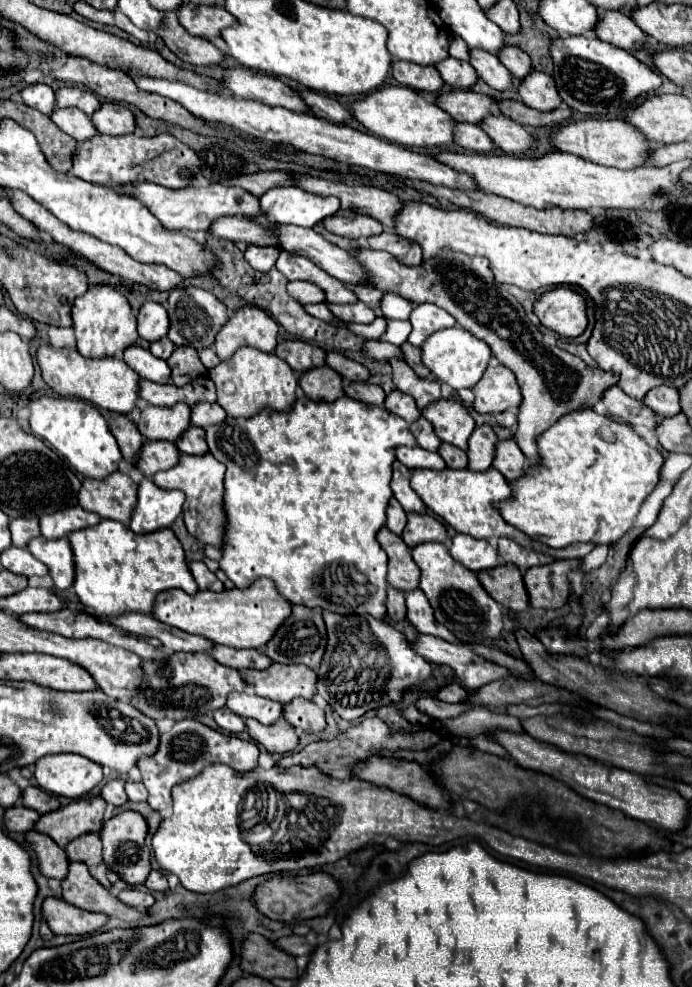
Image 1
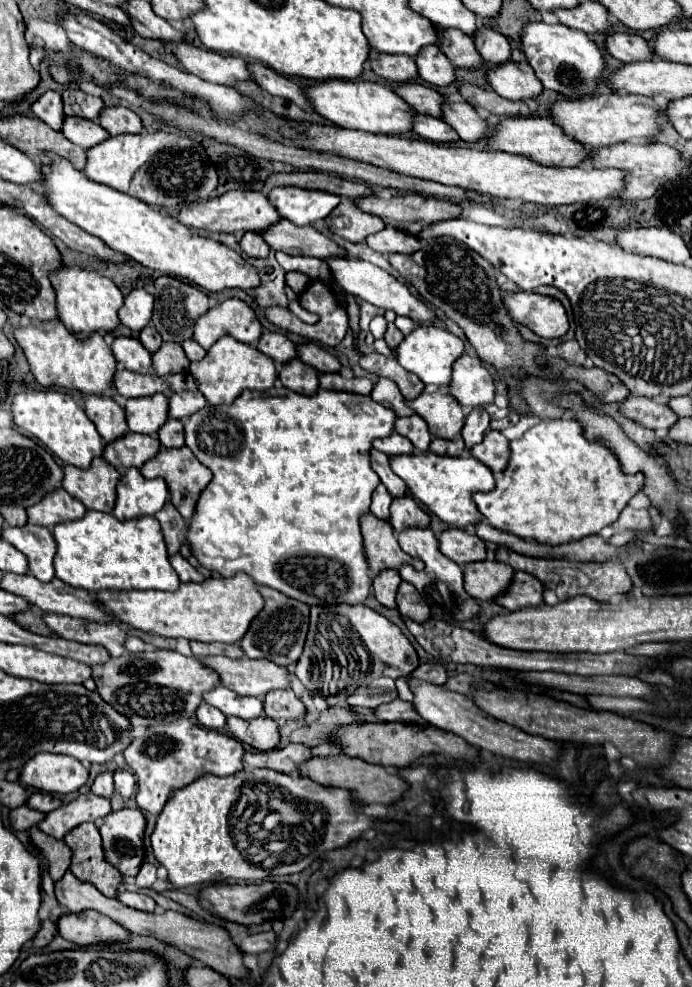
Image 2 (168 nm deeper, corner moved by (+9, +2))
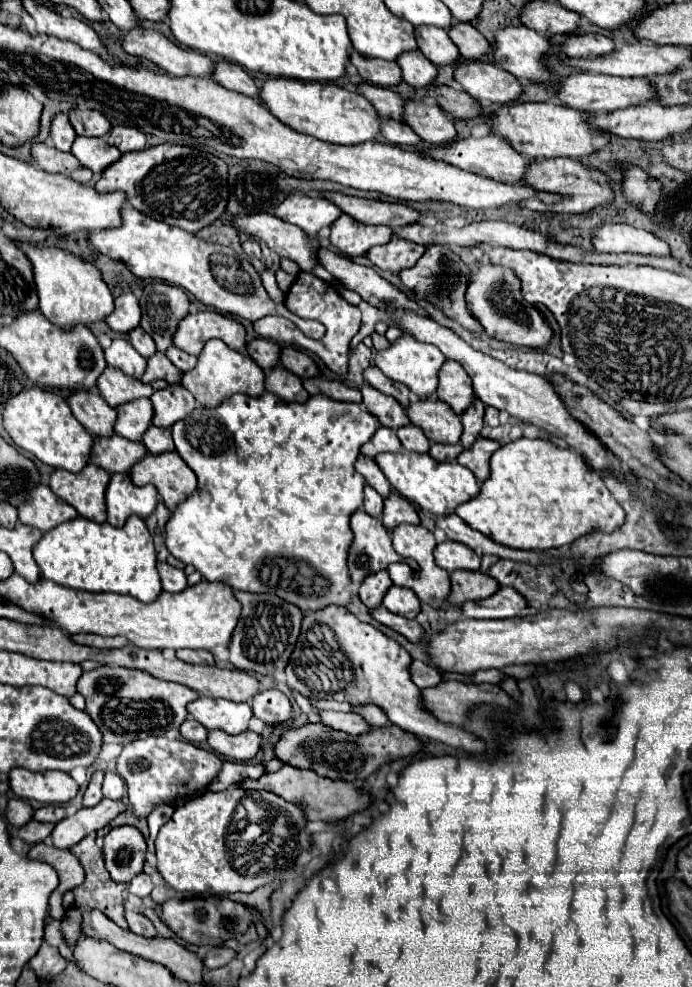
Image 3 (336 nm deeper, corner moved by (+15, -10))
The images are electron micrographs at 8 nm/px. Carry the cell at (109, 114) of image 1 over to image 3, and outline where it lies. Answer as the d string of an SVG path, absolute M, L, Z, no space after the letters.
M115 126L111 128L107 142L119 148L121 152L133 152L133 150L145 150L147 140L145 134L133 126Z

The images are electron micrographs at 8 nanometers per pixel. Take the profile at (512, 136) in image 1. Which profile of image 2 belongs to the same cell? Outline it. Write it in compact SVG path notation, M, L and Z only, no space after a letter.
M447 102L443 106L443 120L447 124L451 124L451 128L457 130L457 134L461 136L461 140L465 142L477 142L481 138L487 136L487 120L483 120L477 110L467 104L467 102L461 102L461 104L455 104L455 102Z

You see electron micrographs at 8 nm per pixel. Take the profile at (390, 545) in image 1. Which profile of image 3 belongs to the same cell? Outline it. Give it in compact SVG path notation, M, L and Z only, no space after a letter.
M357 510L351 514L351 530L355 536L347 558L351 582L361 582L375 572L385 570L389 564L401 562L401 556L393 550L391 532L379 518Z

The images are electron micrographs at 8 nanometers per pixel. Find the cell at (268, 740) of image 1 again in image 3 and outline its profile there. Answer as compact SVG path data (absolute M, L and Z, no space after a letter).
M211 730L207 736L207 744L221 756L229 758L229 760L251 760L257 756L259 748L261 748L261 736L255 732L241 732L241 734L227 734L223 730Z

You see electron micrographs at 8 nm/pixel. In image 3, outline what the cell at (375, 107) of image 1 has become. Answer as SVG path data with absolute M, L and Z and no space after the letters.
M267 78L259 88L259 98L267 110L295 132L333 144L359 144L379 138L379 116L371 102L329 82L297 82L289 78Z

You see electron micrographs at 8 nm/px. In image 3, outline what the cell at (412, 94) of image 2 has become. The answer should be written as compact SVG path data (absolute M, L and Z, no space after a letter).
M363 82L363 84L357 86L357 92L359 92L361 96L365 96L365 98L373 104L373 108L375 108L377 114L379 114L379 118L401 120L405 100L403 100L399 94L395 94L393 90Z

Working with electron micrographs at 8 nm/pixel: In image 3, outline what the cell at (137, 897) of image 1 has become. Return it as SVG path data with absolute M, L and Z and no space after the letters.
M127 912L125 914L127 922L129 922L129 930L137 936L145 936L145 938L155 938L157 932L155 932L155 926L151 924L149 918L141 916L141 914L135 914L135 912Z

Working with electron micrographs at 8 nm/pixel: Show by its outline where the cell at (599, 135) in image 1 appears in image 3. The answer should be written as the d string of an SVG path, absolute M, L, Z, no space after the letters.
M487 134L483 138L471 138L471 136L469 138L459 138L459 140L453 140L451 144L445 144L445 146L427 148L427 150L421 152L421 156L433 158L433 160L443 160L451 166L461 168L461 170L475 172L479 176L499 180L499 182L505 182L505 184L517 184L531 164L531 160L527 160L519 152L513 152L513 148L495 134Z

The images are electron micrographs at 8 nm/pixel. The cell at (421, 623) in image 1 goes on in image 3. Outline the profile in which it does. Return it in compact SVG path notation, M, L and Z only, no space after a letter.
M395 584L383 596L383 606L389 612L399 614L403 618L415 618L419 614L419 610L421 610L419 600L417 600L417 596L411 590L401 588L401 586L395 586Z

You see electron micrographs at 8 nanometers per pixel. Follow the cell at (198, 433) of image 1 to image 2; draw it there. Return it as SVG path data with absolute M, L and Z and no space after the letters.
M169 418L165 422L165 426L157 432L159 440L163 446L167 448L179 448L179 446L185 446L185 436L183 436L183 422L179 420L173 420Z

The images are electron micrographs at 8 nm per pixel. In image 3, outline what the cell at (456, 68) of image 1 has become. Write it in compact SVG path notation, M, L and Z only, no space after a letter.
M413 50L413 52L403 52L401 56L397 56L395 60L401 68L401 76L403 82L407 82L413 88L425 88L431 86L431 82L437 76L437 66L433 66L433 62L429 62L421 52Z

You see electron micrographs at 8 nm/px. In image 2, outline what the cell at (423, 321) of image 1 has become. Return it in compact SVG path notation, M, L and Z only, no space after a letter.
M397 316L395 318L395 326L407 336L409 332L413 332L417 326L421 326L419 322L415 322L415 320L411 320L411 318L405 318L405 316Z

